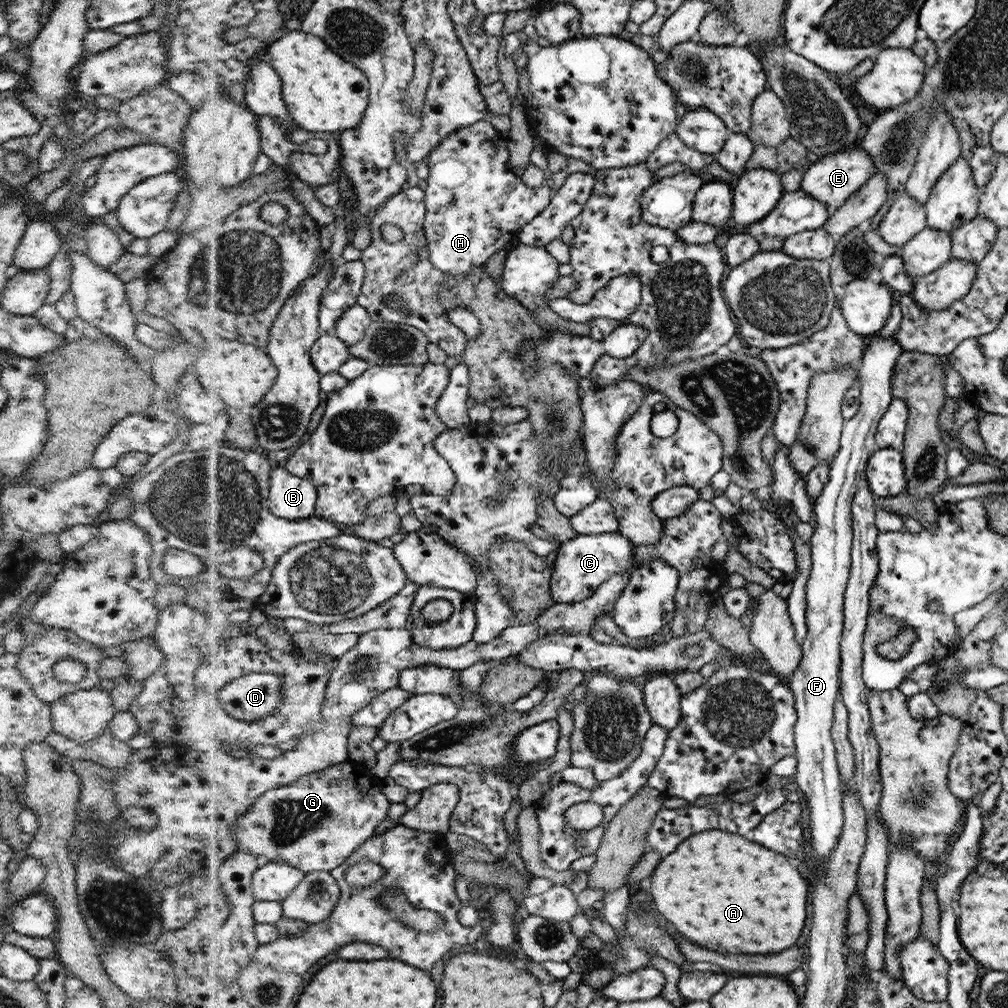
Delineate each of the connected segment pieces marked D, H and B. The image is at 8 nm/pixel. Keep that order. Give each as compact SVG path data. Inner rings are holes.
M255 672L233 678L220 691L218 703L234 718L258 722L276 712L284 704L284 675Z
M485 118L470 127L464 127L442 141L429 157L430 175L426 200L427 222L425 228L431 247L431 261L436 268L450 275L466 275L476 265L485 266L495 252L504 250L509 241L538 216L551 202L550 188L532 188L524 184L521 176L513 174L508 159L510 152L506 134L496 130Z
M278 467L272 484L270 504L275 516L289 520L315 517L320 493L312 479L296 476L287 467Z

